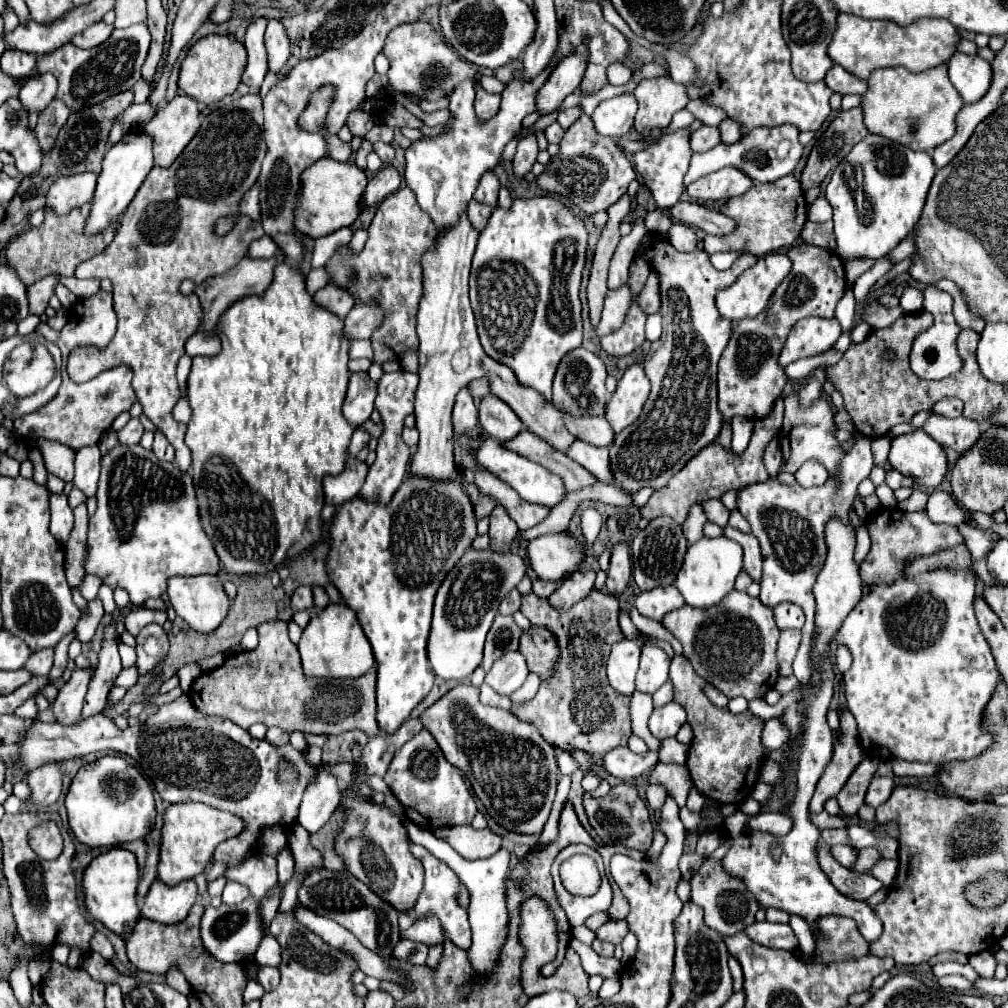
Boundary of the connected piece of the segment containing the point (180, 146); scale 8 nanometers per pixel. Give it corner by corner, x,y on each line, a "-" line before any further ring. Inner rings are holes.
178,93
170,103
144,125
144,133
154,141
154,165
168,167
192,141
200,129
198,103
186,93

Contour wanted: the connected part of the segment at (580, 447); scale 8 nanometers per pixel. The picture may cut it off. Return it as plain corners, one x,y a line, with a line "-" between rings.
576,439
566,449
566,455
570,459
578,461
580,465
584,465
598,481
612,481
610,467
608,467
608,449
596,447
596,445
588,445
586,441

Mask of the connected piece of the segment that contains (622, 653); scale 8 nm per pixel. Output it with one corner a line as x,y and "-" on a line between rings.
622,639
620,643
612,645
612,651
606,663
606,673
612,689
616,689
622,695
634,693
638,657
640,657
640,645
636,645
634,641

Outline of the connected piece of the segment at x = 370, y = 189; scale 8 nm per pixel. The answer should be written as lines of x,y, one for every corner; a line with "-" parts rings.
382,167
370,181
366,187
366,193
362,193
362,211
368,209
370,205
380,203
386,195
394,193
400,187
400,175
394,167

